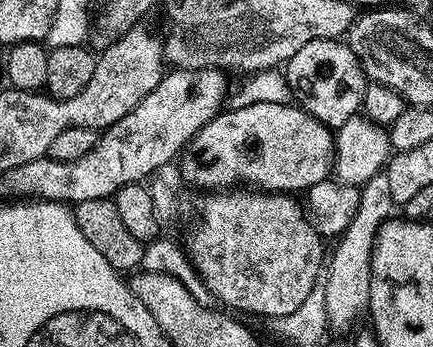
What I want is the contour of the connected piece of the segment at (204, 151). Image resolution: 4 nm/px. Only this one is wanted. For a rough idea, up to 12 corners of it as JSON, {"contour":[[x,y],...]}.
{"contour":[[281,102],[224,109],[189,185],[291,194],[328,181],[332,127]]}

